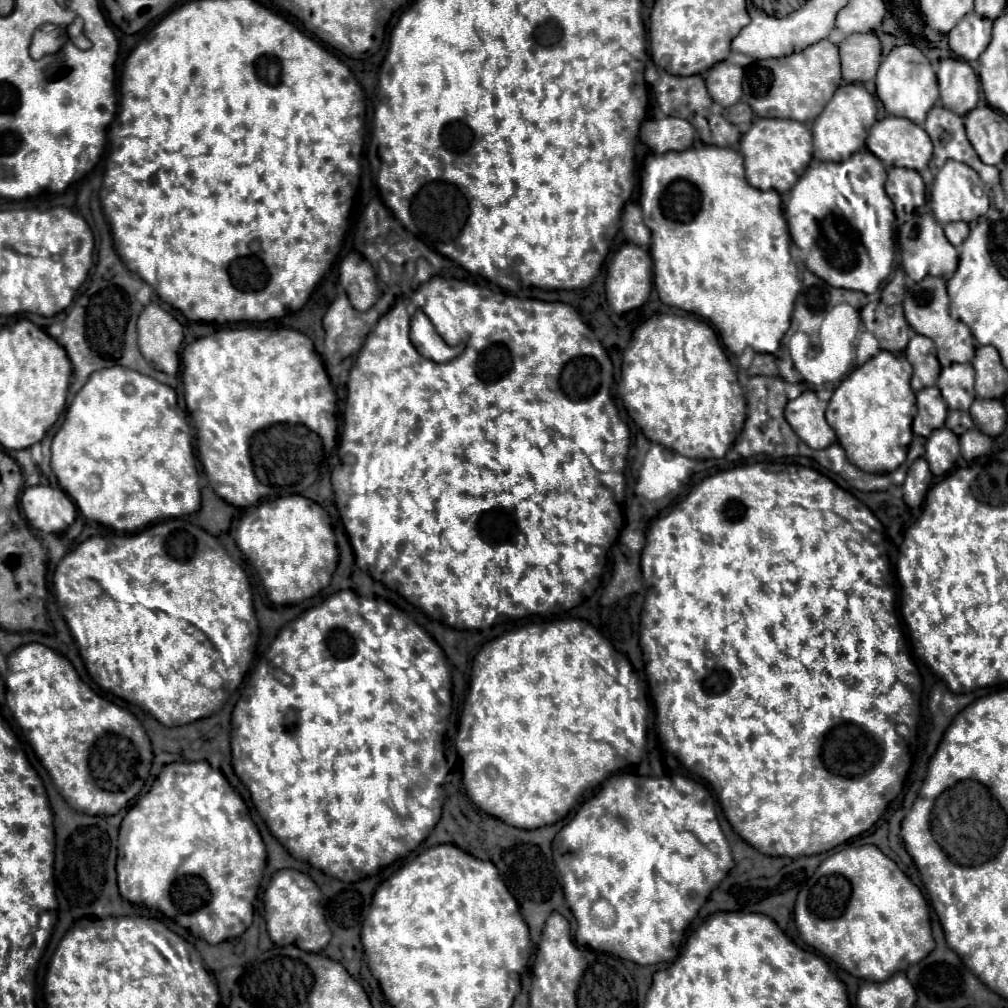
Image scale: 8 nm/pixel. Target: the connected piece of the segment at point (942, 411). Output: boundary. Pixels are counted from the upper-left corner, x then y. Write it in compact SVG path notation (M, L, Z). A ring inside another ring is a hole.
M927 387L917 393L917 415L913 419L913 433L929 437L931 431L943 427L947 417L947 403L937 387Z

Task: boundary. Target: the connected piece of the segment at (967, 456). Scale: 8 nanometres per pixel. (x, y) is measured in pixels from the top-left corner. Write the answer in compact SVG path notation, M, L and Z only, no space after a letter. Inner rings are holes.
M969 429L961 437L961 455L965 461L973 461L981 455L985 455L991 449L993 439L989 435L983 435L979 429Z

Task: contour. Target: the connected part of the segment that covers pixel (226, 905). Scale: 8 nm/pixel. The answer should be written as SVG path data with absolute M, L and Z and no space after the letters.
M197 761L197 763L169 763L161 769L159 777L155 779L153 787L127 811L127 815L123 817L123 823L119 827L119 849L117 849L117 883L119 883L119 893L121 897L125 897L131 903L145 903L147 907L159 909L163 911L167 917L175 919L181 927L189 929L193 935L205 939L207 943L221 943L225 939L231 937L239 937L245 933L245 929L252 924L253 921L253 899L257 895L259 881L263 875L263 867L265 867L265 843L249 815L247 805L243 803L243 799L235 793L235 789L227 783L227 779L223 777L223 773L219 769L213 769L207 761Z

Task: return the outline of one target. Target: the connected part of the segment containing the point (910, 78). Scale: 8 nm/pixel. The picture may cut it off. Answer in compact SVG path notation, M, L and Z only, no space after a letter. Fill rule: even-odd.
M901 45L891 49L891 53L881 61L877 71L877 97L885 105L889 115L907 117L913 123L923 123L929 109L939 99L937 77L929 59L915 45Z

